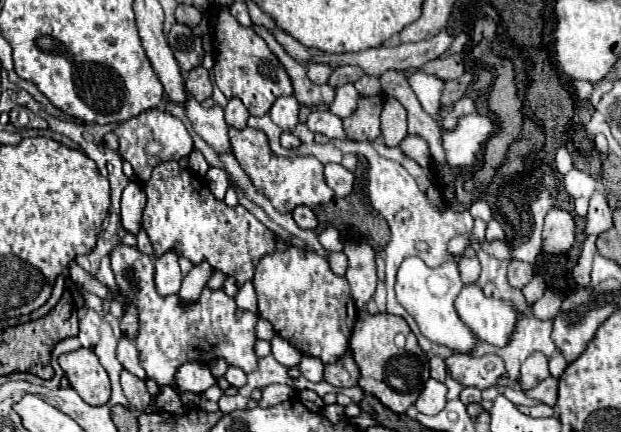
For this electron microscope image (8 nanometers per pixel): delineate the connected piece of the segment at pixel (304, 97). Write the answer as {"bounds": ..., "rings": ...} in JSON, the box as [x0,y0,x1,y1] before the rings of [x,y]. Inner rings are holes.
{"bounds":[254,25,334,107],"rings":[[[254,25],[254,31],[266,41],[266,45],[272,49],[272,53],[278,57],[278,61],[284,65],[290,81],[292,81],[292,87],[294,87],[294,97],[298,99],[300,105],[306,105],[306,107],[316,107],[320,103],[332,103],[334,101],[334,87],[330,87],[328,83],[324,85],[314,85],[308,77],[306,77],[306,67],[302,67],[300,63],[296,63],[292,57],[286,55],[284,47],[264,29],[264,27],[258,27]]]}

